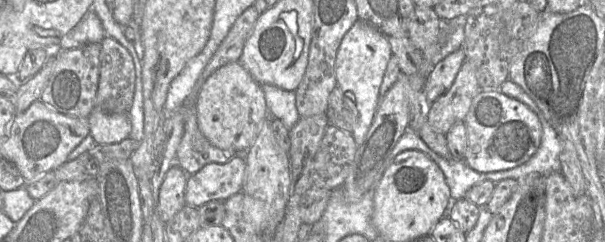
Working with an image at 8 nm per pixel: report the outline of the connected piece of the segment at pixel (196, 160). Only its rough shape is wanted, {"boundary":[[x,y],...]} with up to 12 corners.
{"boundary":[[181,106],[184,135],[176,158],[185,173],[225,164],[221,150],[202,135],[195,106]]}

